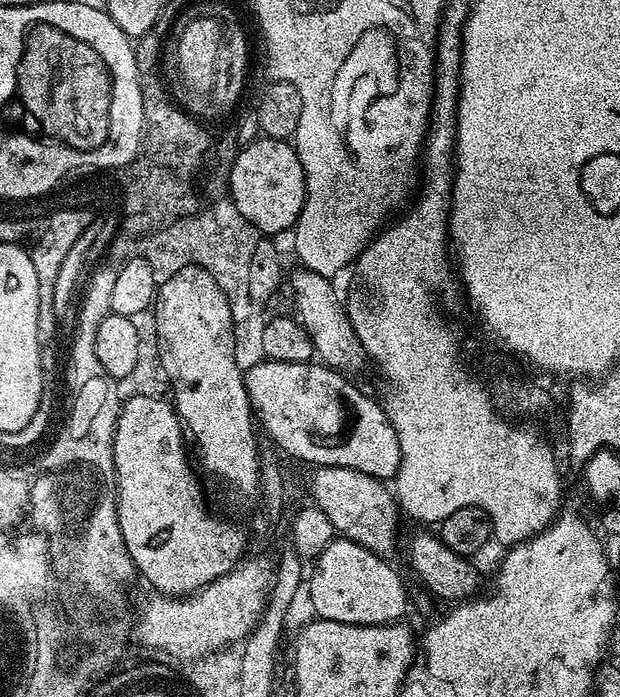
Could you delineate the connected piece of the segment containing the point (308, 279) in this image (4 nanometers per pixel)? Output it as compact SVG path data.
M300 266L297 269L292 276L292 300L296 303L295 315L312 343L315 359L335 372L353 374L362 371L365 341L354 330L345 301L340 301L333 281L309 268Z

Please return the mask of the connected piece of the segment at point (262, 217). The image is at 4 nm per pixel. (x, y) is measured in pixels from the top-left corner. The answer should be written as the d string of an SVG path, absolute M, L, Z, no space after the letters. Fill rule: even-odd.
M257 138L236 153L232 171L228 173L227 191L241 214L257 233L276 238L279 232L295 229L296 219L308 195L302 162L295 147L287 140Z

